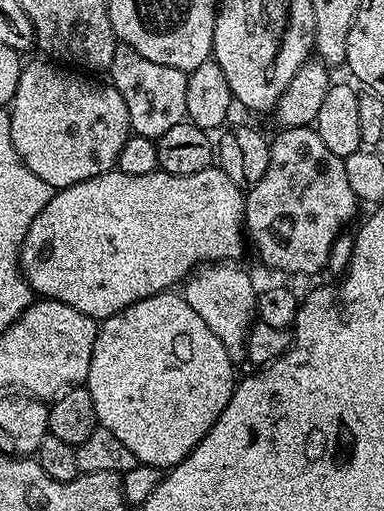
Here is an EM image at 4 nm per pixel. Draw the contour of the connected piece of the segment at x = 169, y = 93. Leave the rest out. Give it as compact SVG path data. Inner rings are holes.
M120 43L114 51L110 76L110 83L126 103L128 123L133 134L155 139L166 135L170 127L187 118L188 73L185 70L154 63L138 55L138 51L134 51L129 45Z

